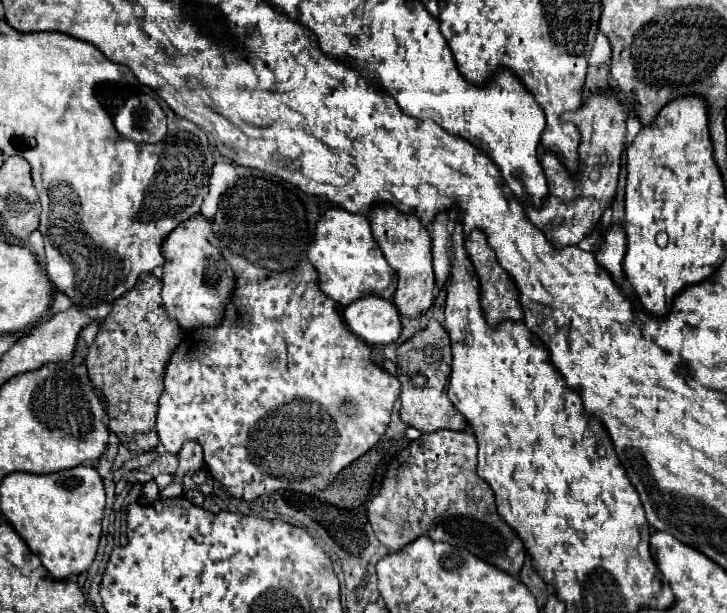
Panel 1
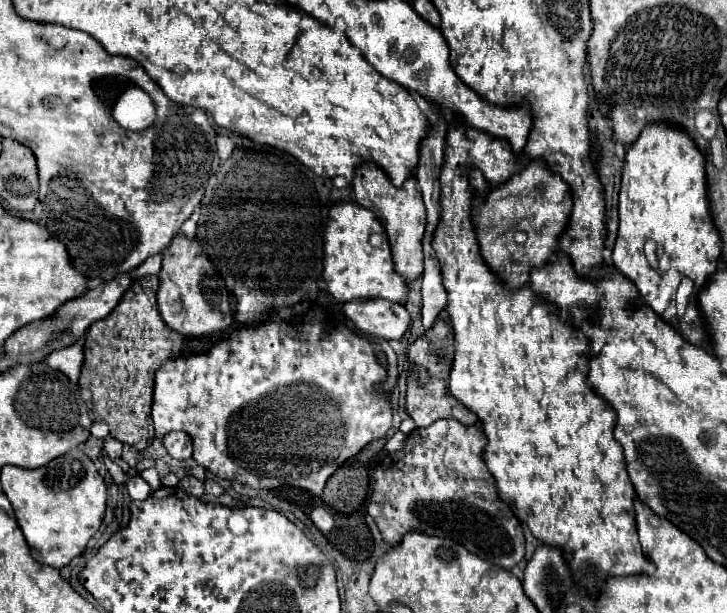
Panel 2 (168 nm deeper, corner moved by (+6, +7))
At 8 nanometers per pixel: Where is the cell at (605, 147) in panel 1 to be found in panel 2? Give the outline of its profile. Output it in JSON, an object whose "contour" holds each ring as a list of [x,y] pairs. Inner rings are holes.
{"contour":[[[544,162],[528,164],[522,172],[514,174],[506,184],[492,188],[490,194],[474,202],[472,220],[478,224],[476,234],[486,264],[498,274],[500,280],[506,282],[508,288],[526,286],[530,280],[530,272],[534,268],[542,268],[548,262],[548,258],[558,250],[558,238],[568,226],[570,210],[572,210],[572,196],[568,184],[562,178],[558,178],[558,174],[552,174],[544,166]]]}

